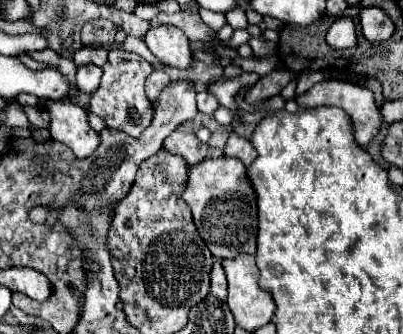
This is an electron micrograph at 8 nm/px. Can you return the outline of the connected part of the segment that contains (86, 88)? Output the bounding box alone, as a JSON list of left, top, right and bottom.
[77,65,101,95]

